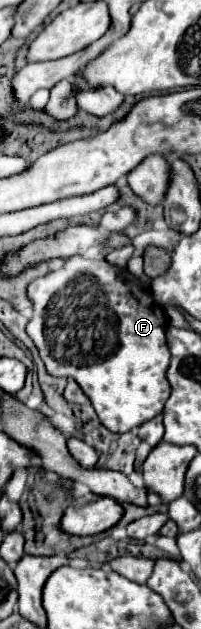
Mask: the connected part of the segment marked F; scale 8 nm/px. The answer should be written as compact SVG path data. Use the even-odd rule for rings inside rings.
M74 255L66 263L34 279L28 285L28 299L32 301L34 315L26 325L28 337L38 347L46 371L54 377L72 377L90 397L100 421L112 433L126 433L144 421L162 413L168 401L168 345L166 345L166 317L164 309L156 303L152 291L134 277L128 269L120 269L106 259L86 259ZM48 309L56 309L56 319L48 319Z

